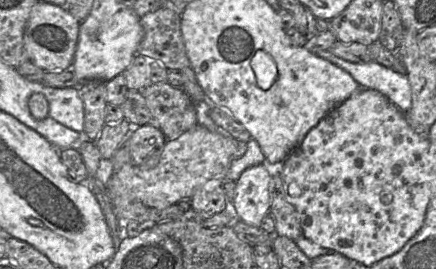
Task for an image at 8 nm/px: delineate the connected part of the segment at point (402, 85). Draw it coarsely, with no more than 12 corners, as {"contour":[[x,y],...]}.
{"contour":[[330,50],[314,52],[348,72],[361,88],[411,108],[406,74],[377,62],[353,63]]}

